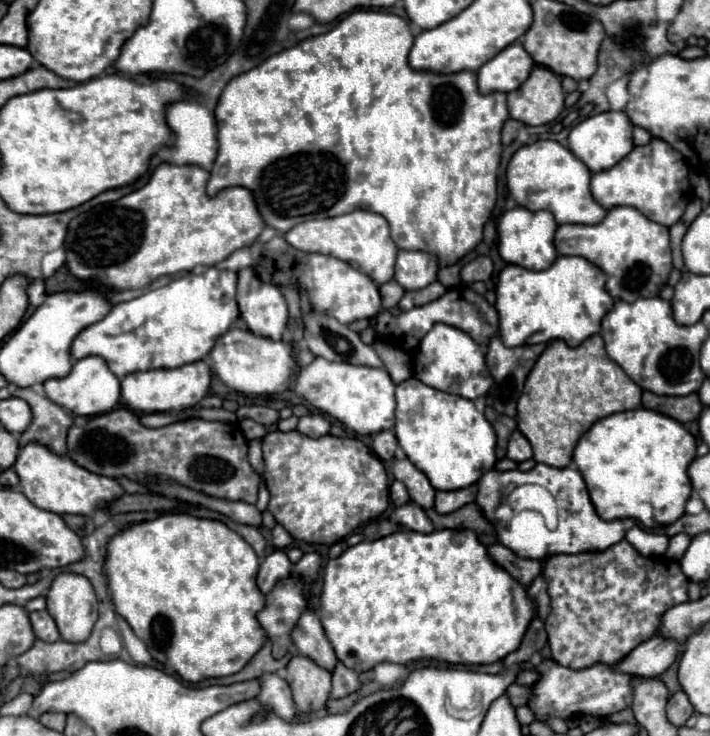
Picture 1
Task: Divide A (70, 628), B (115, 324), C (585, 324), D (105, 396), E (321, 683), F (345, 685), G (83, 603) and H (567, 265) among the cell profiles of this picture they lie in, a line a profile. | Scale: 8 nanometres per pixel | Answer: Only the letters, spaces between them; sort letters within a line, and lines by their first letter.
A G
B
C H
D
E
F

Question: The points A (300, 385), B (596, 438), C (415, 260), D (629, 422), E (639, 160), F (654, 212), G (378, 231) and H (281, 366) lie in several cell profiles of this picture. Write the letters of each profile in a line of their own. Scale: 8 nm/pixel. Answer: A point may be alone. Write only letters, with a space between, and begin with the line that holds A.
A
B D
C
E F
G
H

